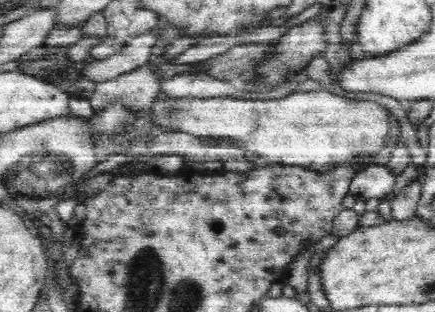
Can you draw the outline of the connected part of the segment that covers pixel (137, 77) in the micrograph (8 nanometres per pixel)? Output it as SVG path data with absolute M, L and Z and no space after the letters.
M147 62L136 70L96 83L89 101L96 112L106 110L110 104L120 104L132 113L142 113L150 109L162 93L162 81L160 73L154 71L154 65Z

